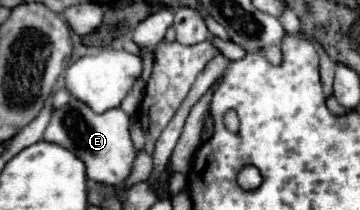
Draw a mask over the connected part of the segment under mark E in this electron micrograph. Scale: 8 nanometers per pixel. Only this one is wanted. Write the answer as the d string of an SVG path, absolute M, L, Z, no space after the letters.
M69 100L65 106L53 112L43 140L55 142L73 154L79 154L87 166L87 178L107 186L119 186L131 174L131 166L137 156L137 150L129 138L129 116L121 108L95 114L87 104L79 100Z

